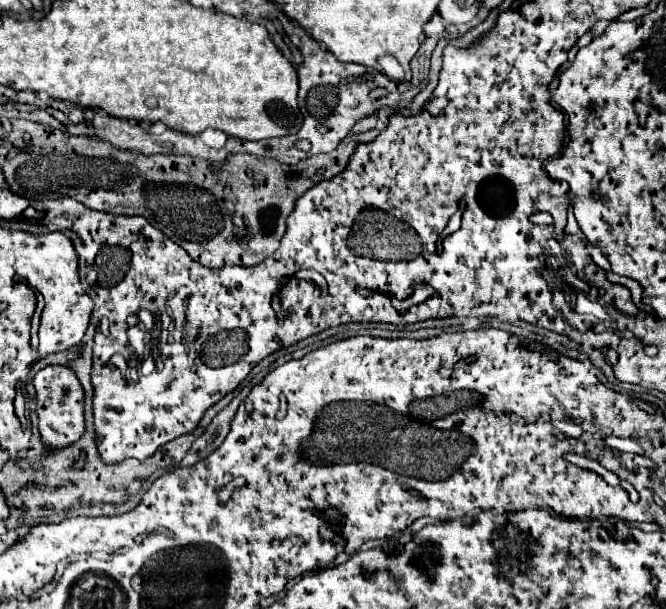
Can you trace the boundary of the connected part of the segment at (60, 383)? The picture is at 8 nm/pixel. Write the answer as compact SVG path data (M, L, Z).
M48 365L34 377L34 387L38 393L38 417L40 417L40 435L42 441L50 447L62 449L84 433L84 391L74 375L74 371L58 365Z

